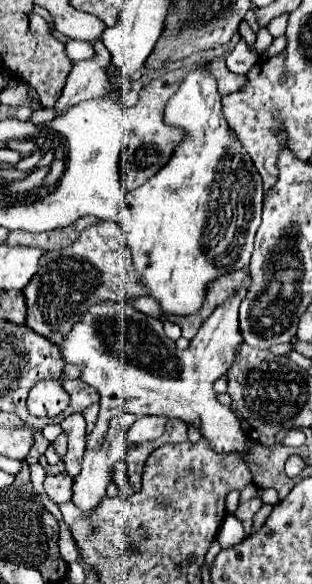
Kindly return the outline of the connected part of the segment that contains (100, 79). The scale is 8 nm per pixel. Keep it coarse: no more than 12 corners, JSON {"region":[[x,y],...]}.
{"region":[[111,55],[77,61],[55,103],[57,117],[81,101],[115,91],[105,73]]}

